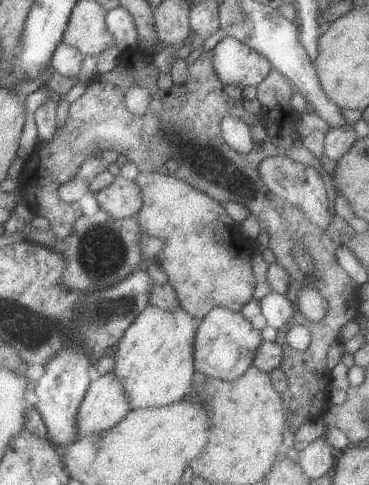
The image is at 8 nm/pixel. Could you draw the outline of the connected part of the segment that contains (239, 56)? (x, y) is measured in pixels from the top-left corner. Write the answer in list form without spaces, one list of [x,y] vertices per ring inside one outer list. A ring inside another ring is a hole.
[[[228,35],[213,49],[216,69],[225,85],[258,87],[275,68],[273,61],[241,39]]]

